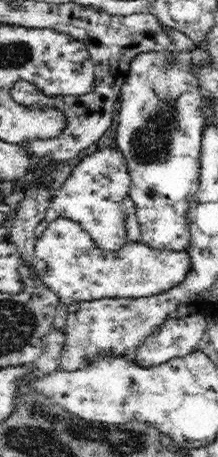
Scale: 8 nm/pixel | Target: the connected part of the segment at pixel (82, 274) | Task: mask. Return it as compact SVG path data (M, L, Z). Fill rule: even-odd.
M56 219L38 236L34 266L51 292L67 302L102 298L143 298L177 286L189 270L187 250L163 250L128 241L118 251L99 248L77 222Z

